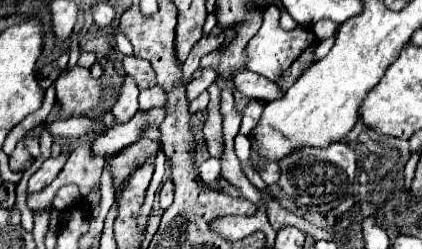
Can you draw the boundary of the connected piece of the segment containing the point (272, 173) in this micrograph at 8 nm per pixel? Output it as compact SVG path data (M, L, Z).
M263 162L263 170L259 172L259 176L263 178L263 182L267 186L273 186L277 182L277 178L279 178L279 166L277 166L277 162Z

